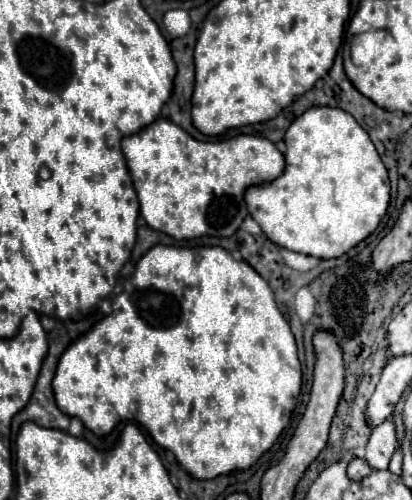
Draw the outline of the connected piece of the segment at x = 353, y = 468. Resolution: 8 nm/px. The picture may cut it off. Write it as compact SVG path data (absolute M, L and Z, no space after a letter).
M352 459L350 463L348 463L348 477L352 479L352 481L360 481L360 479L364 479L366 475L370 475L372 473L372 469L368 467L368 463L364 461L364 459Z

